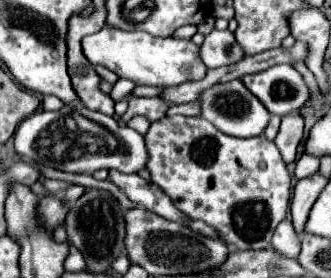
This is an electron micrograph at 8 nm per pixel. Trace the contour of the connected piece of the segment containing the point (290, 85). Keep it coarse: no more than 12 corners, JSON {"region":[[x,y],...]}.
{"region":[[289,64],[241,82],[275,116],[309,100],[303,76]]}

